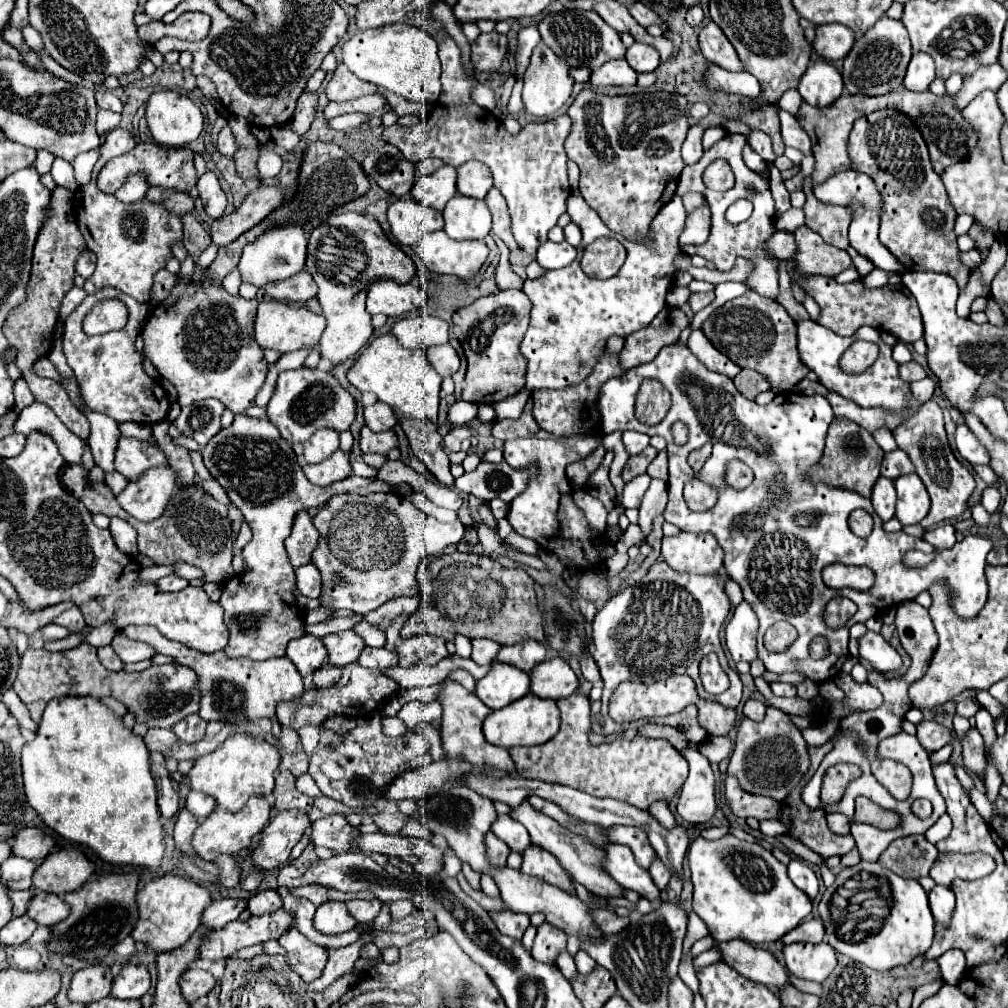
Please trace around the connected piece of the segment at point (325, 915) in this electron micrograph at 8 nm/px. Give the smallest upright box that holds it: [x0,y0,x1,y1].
[314,901,356,935]

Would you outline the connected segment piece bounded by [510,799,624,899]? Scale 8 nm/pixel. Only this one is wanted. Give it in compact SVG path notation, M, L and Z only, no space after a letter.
M524 799L520 805L512 807L510 809L510 817L520 821L528 833L530 833L530 839L534 843L538 843L540 847L544 847L546 851L550 851L558 861L560 865L574 877L574 881L582 883L590 893L594 895L602 895L602 897L624 897L624 887L620 887L610 875L608 871L604 869L604 859L606 859L606 853L598 847L592 847L590 843L584 843L584 839L572 835L570 831L564 831L564 827L560 827L560 823L556 823L554 819L550 819L548 815L544 815L542 811L534 809L528 799Z

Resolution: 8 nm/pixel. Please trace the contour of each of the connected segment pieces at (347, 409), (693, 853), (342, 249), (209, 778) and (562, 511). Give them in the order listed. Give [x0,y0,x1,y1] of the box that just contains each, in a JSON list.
[[266,367,356,443],[688,835,812,943],[304,213,416,365],[188,733,280,811],[504,435,604,569]]

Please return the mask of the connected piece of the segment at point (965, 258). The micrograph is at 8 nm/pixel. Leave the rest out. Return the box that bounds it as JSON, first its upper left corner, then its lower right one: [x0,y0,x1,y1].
[960,249,982,271]

